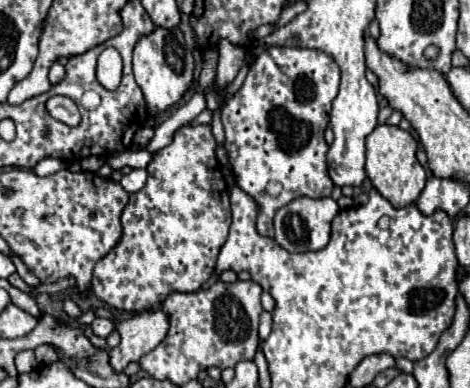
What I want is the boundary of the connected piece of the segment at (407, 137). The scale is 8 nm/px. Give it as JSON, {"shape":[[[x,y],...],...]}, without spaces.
{"shape":[[[380,124],[366,138],[366,176],[372,186],[386,198],[394,208],[404,208],[406,204],[414,204],[424,190],[426,172],[416,160],[416,140],[410,132],[400,130],[398,126]]]}

